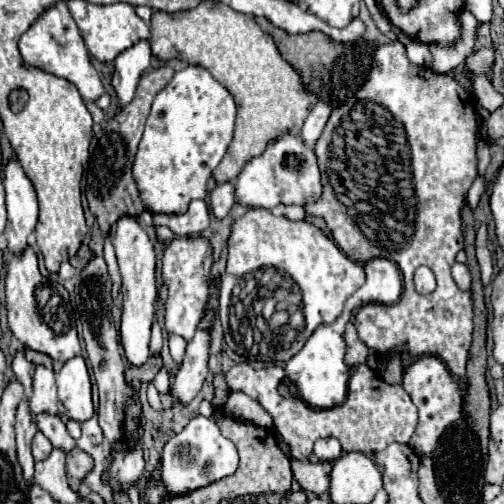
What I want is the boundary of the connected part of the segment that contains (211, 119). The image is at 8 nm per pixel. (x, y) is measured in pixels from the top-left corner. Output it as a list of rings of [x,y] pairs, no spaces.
[[[202,66],[176,72],[152,102],[132,174],[142,204],[154,214],[184,214],[192,200],[208,196],[208,178],[232,140],[236,104],[232,94]]]

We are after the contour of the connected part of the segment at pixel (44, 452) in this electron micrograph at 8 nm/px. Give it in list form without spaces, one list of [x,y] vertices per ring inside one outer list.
[[[38,430],[38,432],[34,434],[34,440],[32,440],[32,454],[34,454],[34,460],[46,458],[46,456],[50,454],[50,450],[52,450],[50,440]]]

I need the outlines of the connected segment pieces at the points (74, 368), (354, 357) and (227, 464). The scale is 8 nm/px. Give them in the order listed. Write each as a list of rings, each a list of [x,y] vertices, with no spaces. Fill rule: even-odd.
[[[76,356],[64,364],[64,368],[56,376],[56,384],[58,400],[64,404],[68,418],[84,422],[94,414],[90,376],[82,356]]]
[[[348,322],[348,326],[346,326],[344,340],[346,340],[346,344],[348,344],[346,358],[344,358],[344,362],[346,362],[348,366],[358,366],[358,364],[362,364],[362,362],[367,362],[368,352],[370,352],[370,350],[368,350],[368,346],[358,338],[356,328],[354,328],[352,322]]]
[[[196,416],[188,422],[188,426],[172,436],[160,454],[160,470],[162,470],[162,482],[166,484],[170,494],[184,494],[194,488],[208,486],[210,482],[216,482],[220,478],[226,478],[234,474],[238,468],[238,452],[232,440],[228,440],[218,424],[212,418]]]

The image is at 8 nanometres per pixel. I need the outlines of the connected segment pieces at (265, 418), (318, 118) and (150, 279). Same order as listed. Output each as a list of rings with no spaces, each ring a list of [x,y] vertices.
[[[230,392],[226,402],[226,412],[232,412],[232,416],[240,416],[240,420],[248,420],[250,424],[260,424],[260,428],[272,428],[270,414],[250,396],[244,392]]]
[[[322,100],[312,108],[312,112],[308,114],[308,118],[306,118],[304,126],[302,126],[302,138],[306,140],[308,146],[316,144],[316,140],[320,138],[330,114],[332,114],[332,106],[324,104]]]
[[[120,216],[116,224],[116,258],[122,274],[122,294],[124,294],[124,306],[122,306],[122,346],[124,354],[130,364],[142,366],[148,356],[148,342],[150,342],[150,326],[154,318],[154,306],[156,306],[156,254],[154,246],[146,234],[146,230],[138,224],[134,216]]]

